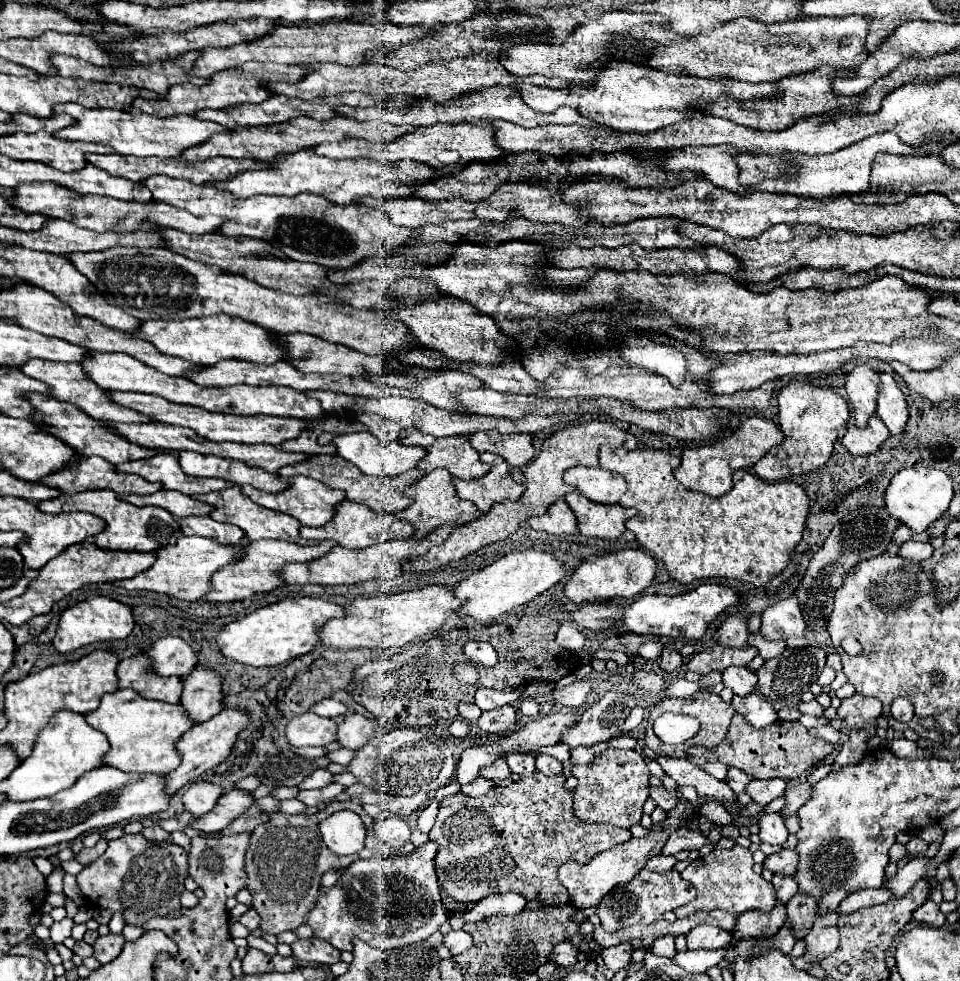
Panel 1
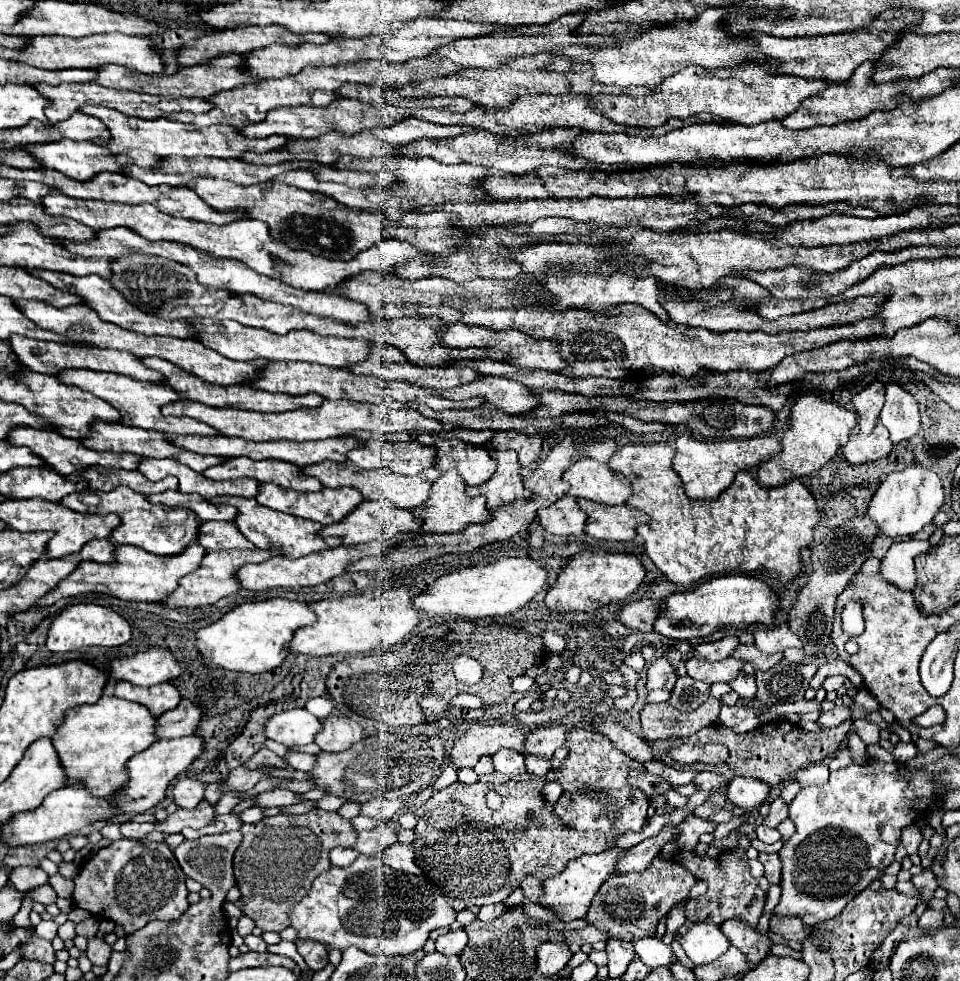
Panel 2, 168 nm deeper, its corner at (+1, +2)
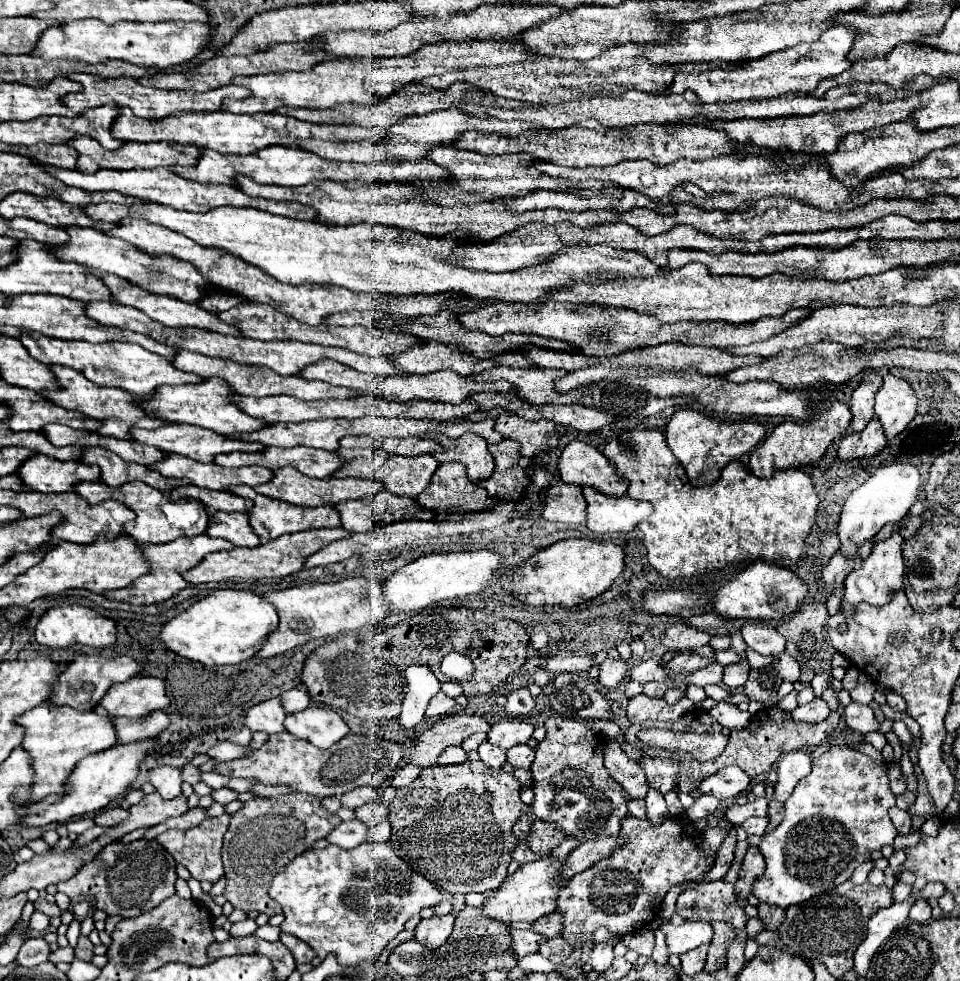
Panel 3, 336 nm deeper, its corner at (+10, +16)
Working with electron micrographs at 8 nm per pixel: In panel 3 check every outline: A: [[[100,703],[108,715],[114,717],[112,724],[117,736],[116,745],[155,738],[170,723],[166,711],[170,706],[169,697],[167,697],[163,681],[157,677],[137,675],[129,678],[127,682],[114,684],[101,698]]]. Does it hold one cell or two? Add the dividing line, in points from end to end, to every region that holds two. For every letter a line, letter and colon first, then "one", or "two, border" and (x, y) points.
A: two, border (165, 711), (155, 710), (150, 714), (135, 718), (126, 716), (114, 717)

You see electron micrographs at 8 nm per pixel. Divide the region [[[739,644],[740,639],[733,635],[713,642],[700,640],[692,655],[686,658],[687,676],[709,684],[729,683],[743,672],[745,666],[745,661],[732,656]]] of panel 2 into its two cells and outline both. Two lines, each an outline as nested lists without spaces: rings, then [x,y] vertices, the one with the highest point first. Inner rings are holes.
[[[728,635],[713,642],[703,642],[700,640],[692,652],[692,656],[700,660],[717,662],[731,656],[738,648],[740,639],[733,635]]]
[[[692,655],[686,658],[685,667],[688,672],[687,676],[694,677],[696,680],[714,683],[729,683],[738,674],[743,672],[745,661],[734,656],[728,656],[724,660],[709,662],[700,660]]]

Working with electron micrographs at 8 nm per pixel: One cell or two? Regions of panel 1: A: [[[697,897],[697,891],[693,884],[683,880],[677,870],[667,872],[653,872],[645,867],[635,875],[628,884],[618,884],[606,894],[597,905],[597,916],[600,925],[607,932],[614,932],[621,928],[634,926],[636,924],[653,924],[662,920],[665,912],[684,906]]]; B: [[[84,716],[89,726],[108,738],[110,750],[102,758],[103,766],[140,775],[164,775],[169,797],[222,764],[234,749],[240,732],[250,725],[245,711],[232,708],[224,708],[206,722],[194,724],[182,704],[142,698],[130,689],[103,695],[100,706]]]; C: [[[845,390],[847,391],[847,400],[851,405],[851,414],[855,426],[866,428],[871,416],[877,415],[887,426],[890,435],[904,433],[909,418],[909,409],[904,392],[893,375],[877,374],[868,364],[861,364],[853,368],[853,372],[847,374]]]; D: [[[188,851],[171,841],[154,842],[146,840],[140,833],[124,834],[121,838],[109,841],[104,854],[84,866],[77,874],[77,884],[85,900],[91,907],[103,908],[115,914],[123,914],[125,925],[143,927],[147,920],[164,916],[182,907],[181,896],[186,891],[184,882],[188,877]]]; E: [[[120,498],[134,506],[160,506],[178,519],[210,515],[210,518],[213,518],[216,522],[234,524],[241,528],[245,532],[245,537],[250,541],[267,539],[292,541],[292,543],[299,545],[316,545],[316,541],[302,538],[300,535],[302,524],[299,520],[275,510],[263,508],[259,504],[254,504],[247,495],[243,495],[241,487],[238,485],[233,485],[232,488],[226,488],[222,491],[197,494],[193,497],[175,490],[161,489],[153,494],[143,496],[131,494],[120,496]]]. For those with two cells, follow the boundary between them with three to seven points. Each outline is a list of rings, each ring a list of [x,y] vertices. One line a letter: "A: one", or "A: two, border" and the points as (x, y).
A: one
B: two, border (194, 724), (174, 744), (174, 749), (179, 757), (179, 763), (164, 775)
C: two, border (879, 374), (877, 394), (876, 414)
D: one
E: two, border (191, 497), (207, 503), (212, 508), (210, 514)

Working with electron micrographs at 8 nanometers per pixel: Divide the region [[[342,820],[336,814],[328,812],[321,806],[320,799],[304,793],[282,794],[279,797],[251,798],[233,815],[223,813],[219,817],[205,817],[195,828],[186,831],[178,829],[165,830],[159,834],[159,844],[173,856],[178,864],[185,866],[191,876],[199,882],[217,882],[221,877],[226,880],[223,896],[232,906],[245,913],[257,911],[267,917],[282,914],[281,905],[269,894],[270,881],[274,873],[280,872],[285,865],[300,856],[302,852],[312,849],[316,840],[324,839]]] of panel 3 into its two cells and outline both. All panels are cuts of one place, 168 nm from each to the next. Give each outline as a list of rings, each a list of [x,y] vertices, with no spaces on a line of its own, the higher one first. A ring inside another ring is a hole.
[[[304,793],[282,794],[279,797],[251,798],[243,803],[243,807],[230,815],[227,833],[224,834],[222,845],[222,861],[224,878],[226,880],[223,896],[232,906],[245,913],[257,911],[267,917],[282,914],[281,905],[273,900],[269,894],[270,881],[274,873],[280,872],[285,865],[300,856],[302,852],[312,849],[316,840],[324,839],[342,820],[336,814],[328,812],[321,806],[320,799]]]
[[[223,813],[219,817],[205,817],[195,828],[186,831],[178,829],[165,830],[159,834],[159,844],[173,856],[178,864],[185,866],[191,876],[199,882],[217,882],[221,877],[224,877],[224,865],[222,861],[222,845],[224,842],[224,834],[227,833],[230,823],[230,815]]]

